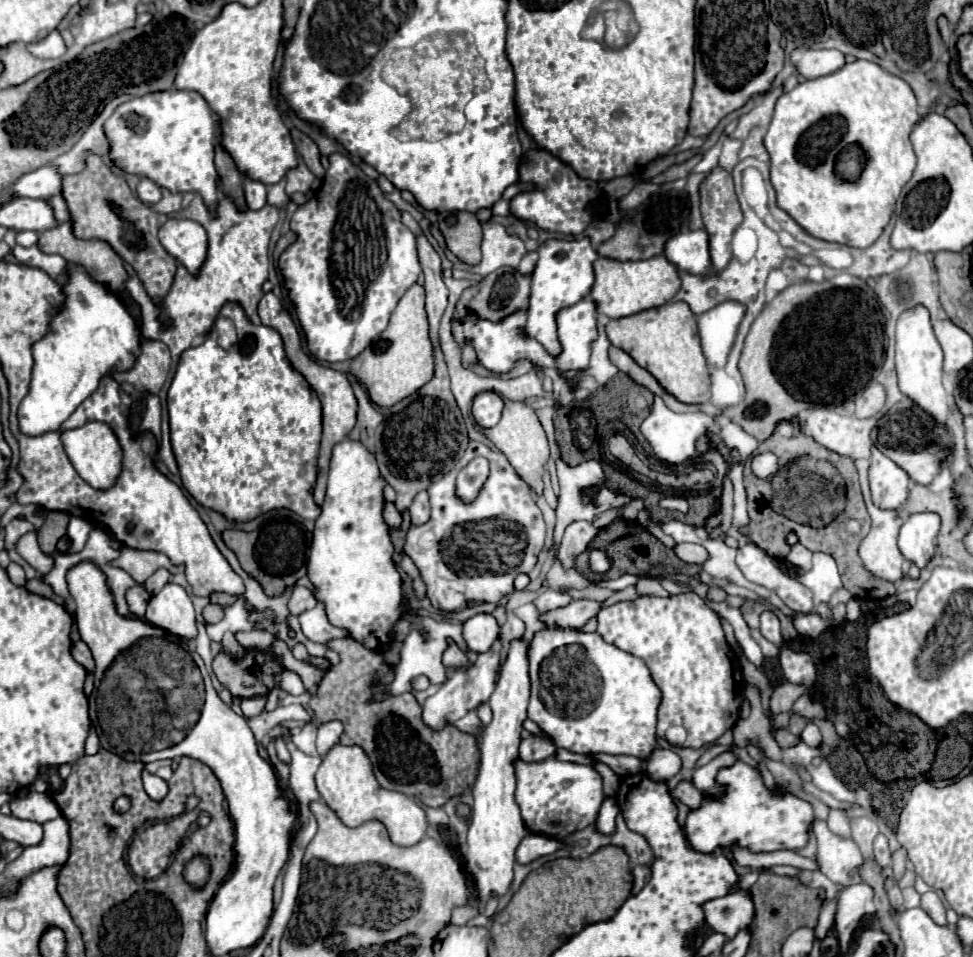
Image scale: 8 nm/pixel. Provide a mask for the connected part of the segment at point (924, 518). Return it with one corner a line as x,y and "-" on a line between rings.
932,512
912,514
900,528
898,548
902,556
914,562
920,570
926,568
926,564
936,554
938,528
940,528
940,520

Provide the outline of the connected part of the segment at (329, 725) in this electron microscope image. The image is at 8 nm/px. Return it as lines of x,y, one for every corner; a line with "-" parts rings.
330,720
326,724
322,724
318,728
318,738
316,738
316,746
318,746
318,754
324,756
340,738
342,734
342,722
338,720

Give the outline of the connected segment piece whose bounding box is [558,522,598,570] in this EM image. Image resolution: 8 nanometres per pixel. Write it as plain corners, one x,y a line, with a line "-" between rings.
574,522
566,528
564,538
560,542
560,548
558,548
558,560
560,560
564,570
574,566
576,556
588,548
590,540
596,534
598,534
598,528
590,522

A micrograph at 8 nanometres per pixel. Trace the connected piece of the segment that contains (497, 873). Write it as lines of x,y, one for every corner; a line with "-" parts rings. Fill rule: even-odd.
512,640
508,656
500,670
500,678
496,682
496,690
488,700
494,718
482,734
480,768
478,768
476,782
472,786
474,804
472,804
472,824
468,830
466,866
476,880
476,888
480,894
480,904
478,904
480,912
484,912
490,892
496,892
498,896
508,892
512,882
512,866
514,866
514,852
518,840
522,840
522,836
528,834
526,826
522,824
518,804
514,804
514,788
516,788
514,760
518,758
520,732
522,732
522,722
526,720
528,696
530,696
528,642

